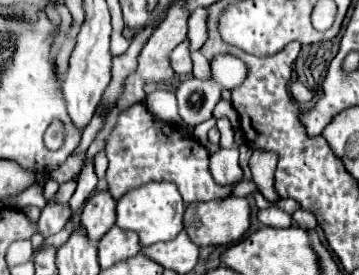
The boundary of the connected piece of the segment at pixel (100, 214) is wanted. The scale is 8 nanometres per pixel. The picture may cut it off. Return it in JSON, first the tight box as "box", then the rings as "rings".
{"box":[80,191,116,243],"rings":[[[96,191],[82,207],[80,225],[84,227],[88,239],[96,243],[116,221],[116,201],[108,191]]]}

